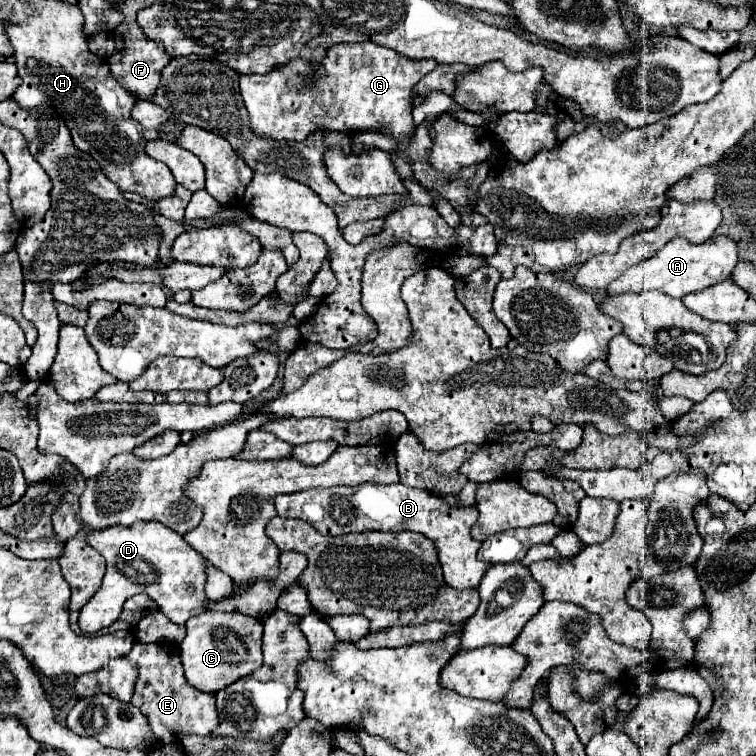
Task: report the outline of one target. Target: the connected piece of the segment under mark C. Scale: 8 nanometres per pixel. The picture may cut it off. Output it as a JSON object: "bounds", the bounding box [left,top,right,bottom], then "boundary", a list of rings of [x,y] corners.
{"bounds":[179,610,263,692],"boundary":[[[205,610],[203,614],[189,618],[185,626],[187,626],[187,636],[179,644],[179,652],[187,684],[191,684],[193,688],[203,692],[217,692],[261,668],[263,622],[259,618],[245,616],[239,612]]]}

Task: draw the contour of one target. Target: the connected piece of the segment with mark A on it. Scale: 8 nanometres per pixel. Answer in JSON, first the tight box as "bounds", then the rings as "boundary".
{"bounds":[605,236,739,298],"boundary":[[[713,236],[703,244],[689,244],[685,238],[673,238],[669,244],[665,244],[665,248],[661,248],[649,260],[627,268],[617,280],[609,284],[605,294],[615,296],[615,294],[629,294],[629,292],[657,290],[657,292],[665,292],[671,298],[683,298],[689,292],[697,292],[701,288],[719,284],[725,278],[729,278],[737,262],[739,258],[737,258],[735,240],[727,236]]]}

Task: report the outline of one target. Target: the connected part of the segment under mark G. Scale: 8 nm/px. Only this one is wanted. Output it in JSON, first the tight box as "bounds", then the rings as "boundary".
{"bounds":[239,42,435,180],"boundary":[[[373,42],[337,44],[327,50],[319,66],[307,60],[293,60],[293,64],[277,68],[277,72],[241,76],[239,86],[249,112],[251,132],[257,138],[303,142],[317,130],[345,134],[367,130],[381,132],[397,140],[389,156],[399,178],[413,180],[413,162],[405,152],[415,130],[411,94],[413,86],[435,66],[433,60],[407,60]]]}

